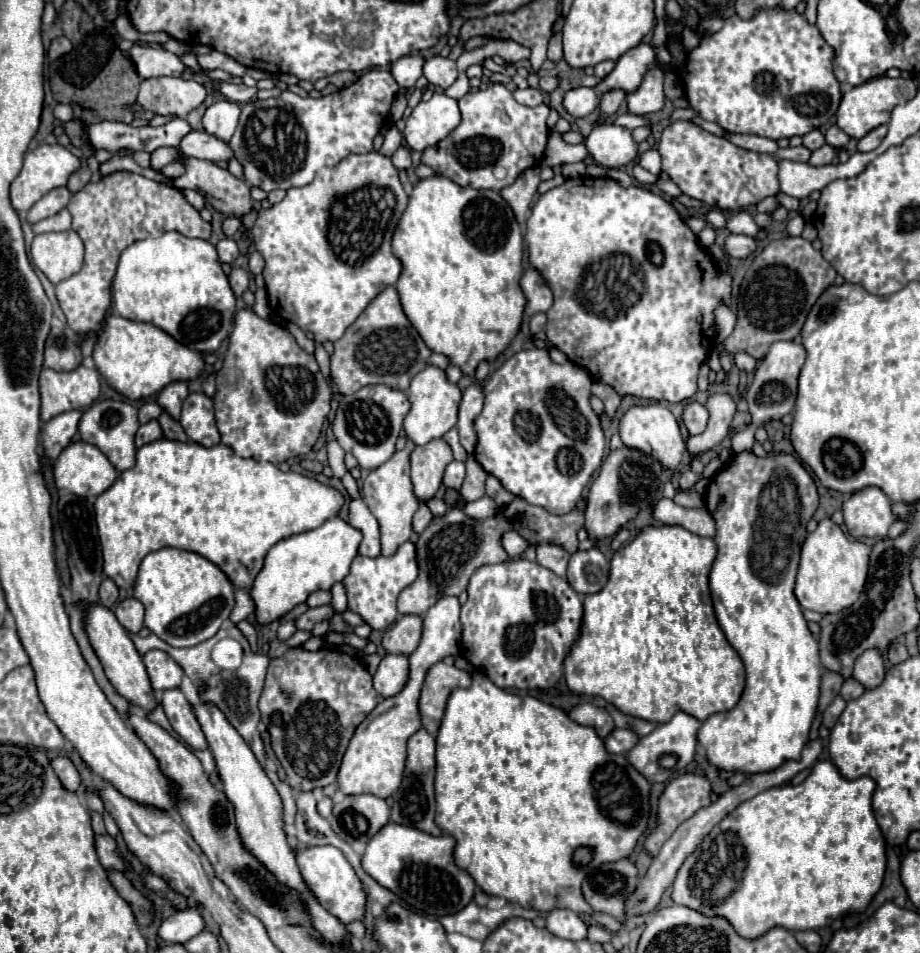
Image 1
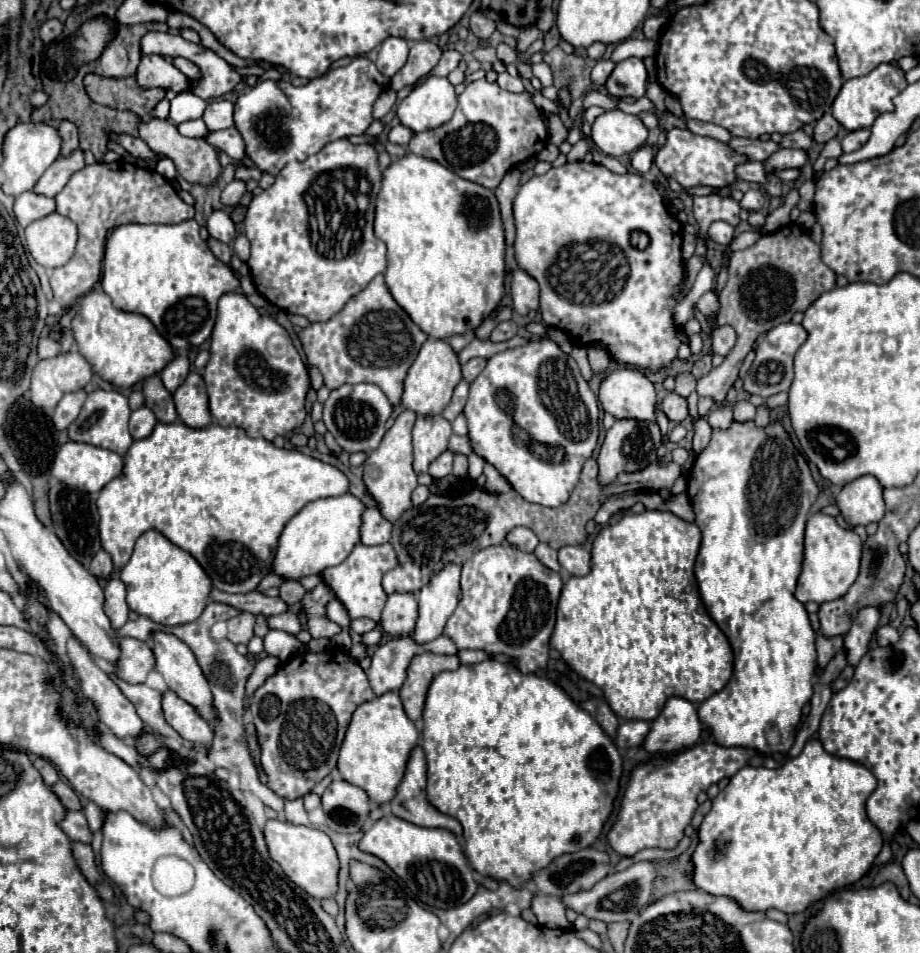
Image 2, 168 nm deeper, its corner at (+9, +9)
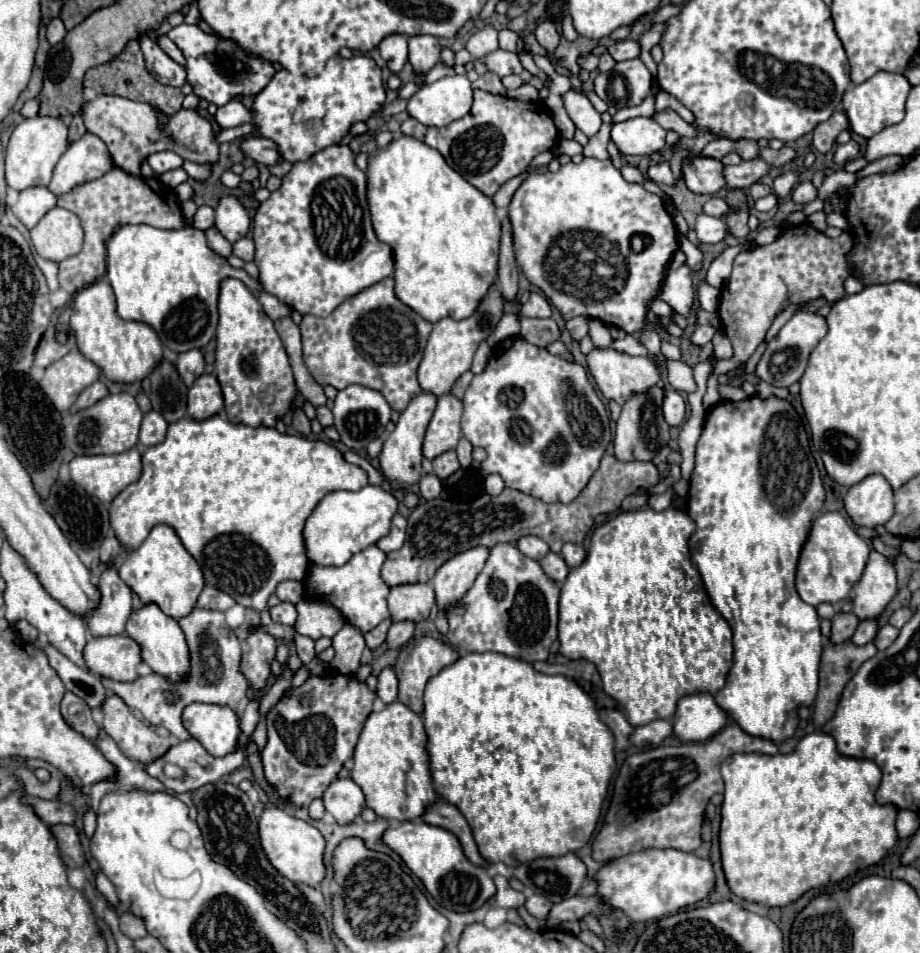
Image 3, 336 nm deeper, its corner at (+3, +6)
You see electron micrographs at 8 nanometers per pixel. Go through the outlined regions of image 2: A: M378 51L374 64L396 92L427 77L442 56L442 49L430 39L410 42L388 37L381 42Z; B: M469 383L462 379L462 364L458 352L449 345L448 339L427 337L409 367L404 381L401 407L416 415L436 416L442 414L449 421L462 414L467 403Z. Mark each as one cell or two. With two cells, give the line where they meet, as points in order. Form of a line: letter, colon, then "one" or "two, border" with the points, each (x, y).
A: two, border (411, 42), (406, 62), (388, 81)
B: two, border (462, 379), (453, 388), (450, 399), (442, 409), (442, 413)

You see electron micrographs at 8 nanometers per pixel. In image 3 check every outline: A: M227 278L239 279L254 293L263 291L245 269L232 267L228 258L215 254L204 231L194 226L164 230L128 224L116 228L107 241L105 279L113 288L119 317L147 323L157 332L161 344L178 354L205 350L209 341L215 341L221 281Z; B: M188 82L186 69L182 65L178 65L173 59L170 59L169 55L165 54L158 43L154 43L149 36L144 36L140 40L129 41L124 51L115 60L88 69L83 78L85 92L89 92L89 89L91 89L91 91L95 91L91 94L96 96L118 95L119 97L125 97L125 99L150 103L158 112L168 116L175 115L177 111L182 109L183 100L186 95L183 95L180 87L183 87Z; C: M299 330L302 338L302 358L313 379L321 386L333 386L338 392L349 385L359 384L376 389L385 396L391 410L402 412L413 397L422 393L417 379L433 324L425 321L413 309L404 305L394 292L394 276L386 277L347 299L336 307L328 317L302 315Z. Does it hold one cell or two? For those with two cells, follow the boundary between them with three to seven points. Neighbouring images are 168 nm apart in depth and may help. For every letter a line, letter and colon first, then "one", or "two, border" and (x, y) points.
A: one
B: two, border (138, 40), (145, 68), (148, 72), (159, 82), (179, 88)
C: one

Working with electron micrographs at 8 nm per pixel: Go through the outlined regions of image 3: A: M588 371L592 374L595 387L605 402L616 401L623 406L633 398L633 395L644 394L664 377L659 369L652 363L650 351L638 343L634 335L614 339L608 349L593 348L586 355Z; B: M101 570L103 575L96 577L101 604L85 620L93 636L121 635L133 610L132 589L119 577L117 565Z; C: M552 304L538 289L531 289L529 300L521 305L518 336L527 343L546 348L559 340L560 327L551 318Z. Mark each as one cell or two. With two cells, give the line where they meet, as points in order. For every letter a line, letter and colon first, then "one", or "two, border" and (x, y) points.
A: two, border (609, 346), (625, 354), (650, 357)
B: one
C: two, border (519, 318), (522, 316), (550, 318)

